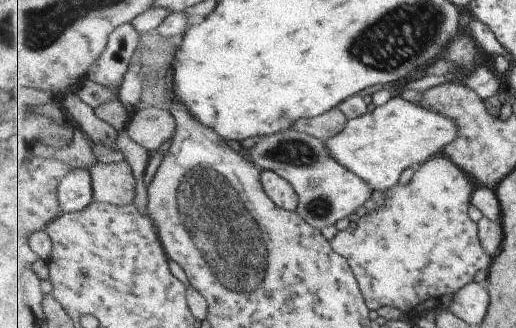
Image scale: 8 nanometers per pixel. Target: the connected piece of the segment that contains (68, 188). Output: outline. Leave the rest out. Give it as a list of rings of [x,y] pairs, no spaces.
[[[90,167],[75,168],[67,174],[58,187],[58,200],[63,213],[77,213],[93,202]]]

